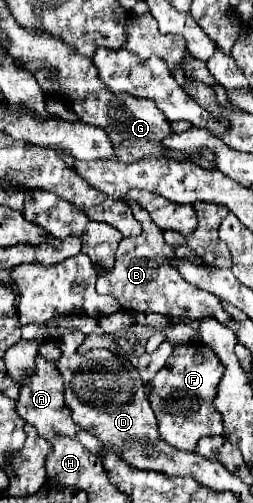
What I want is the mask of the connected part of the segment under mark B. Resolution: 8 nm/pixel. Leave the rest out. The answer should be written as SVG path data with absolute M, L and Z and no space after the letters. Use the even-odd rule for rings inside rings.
M131 204L135 220L143 226L143 232L135 238L123 238L117 254L115 254L115 268L111 274L101 274L97 278L97 292L99 294L113 294L119 304L127 310L135 312L157 312L163 316L187 316L193 320L199 320L199 316L215 316L217 320L223 320L225 324L231 320L225 308L221 306L221 300L205 292L201 288L195 288L179 272L175 272L175 266L171 264L173 248L165 244L163 230L151 220L149 212L143 210L139 204Z

